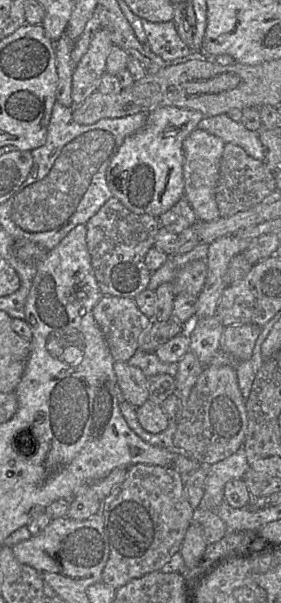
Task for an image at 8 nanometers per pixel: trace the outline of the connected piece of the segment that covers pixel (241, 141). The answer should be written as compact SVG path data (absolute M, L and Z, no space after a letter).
M227 114L204 116L197 128L220 137L225 143L233 143L254 159L264 159L262 143L257 131L247 129L240 121L233 121Z

